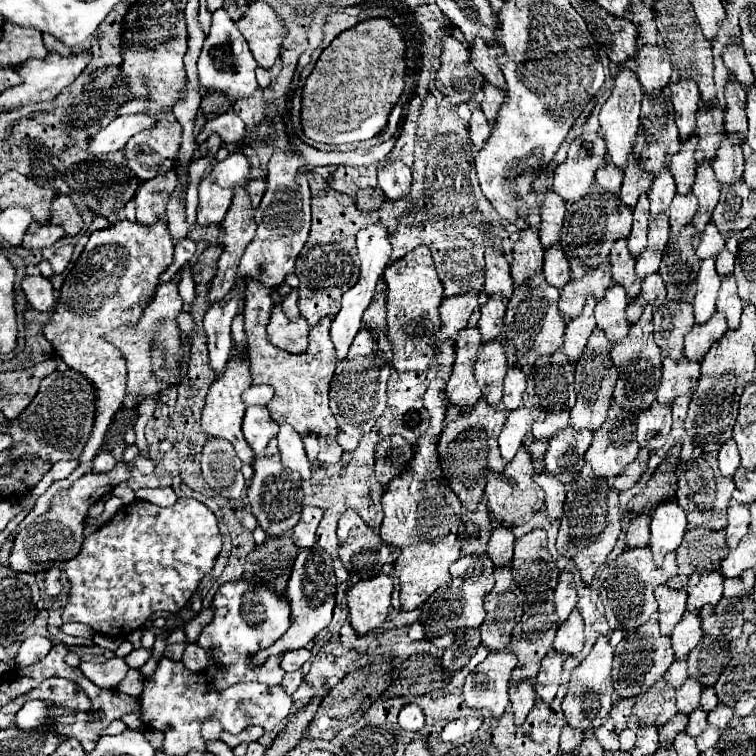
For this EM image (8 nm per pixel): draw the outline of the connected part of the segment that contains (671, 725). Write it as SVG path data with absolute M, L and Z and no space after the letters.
M678 712L659 731L659 744L661 747L668 747L673 744L675 737L686 730L688 715Z

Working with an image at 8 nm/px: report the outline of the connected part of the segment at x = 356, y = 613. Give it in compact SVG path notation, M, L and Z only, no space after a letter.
M384 573L368 581L360 581L348 591L350 623L358 635L368 635L370 631L382 627L388 615L390 595L392 577Z

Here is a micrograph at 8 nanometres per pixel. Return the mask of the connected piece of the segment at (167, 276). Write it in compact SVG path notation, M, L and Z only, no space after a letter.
M184 237L184 239L180 239L178 243L176 243L176 253L174 253L174 263L166 269L166 273L162 273L160 275L160 283L164 283L164 281L170 281L172 277L174 277L174 273L178 273L190 259L192 259L192 255L194 255L194 251L196 251L196 243L190 239L190 237Z

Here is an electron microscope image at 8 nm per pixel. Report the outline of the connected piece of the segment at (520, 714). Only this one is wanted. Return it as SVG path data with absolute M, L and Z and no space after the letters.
M522 681L510 687L510 703L512 703L512 713L514 713L514 725L520 727L528 715L528 711L536 703L536 693L532 683Z

